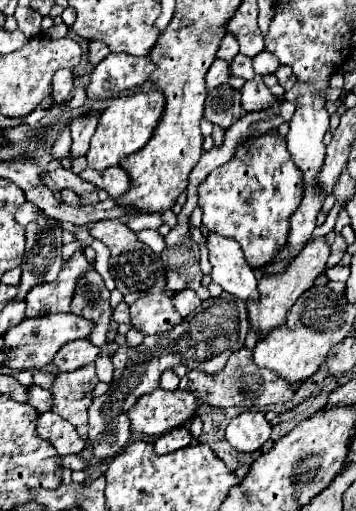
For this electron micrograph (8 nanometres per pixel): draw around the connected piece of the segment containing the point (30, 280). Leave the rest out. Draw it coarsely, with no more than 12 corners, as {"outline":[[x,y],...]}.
{"outline":[[38,211],[26,225],[22,281],[16,299],[56,279],[62,225]]}

